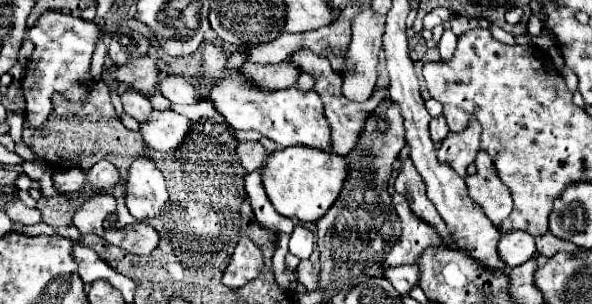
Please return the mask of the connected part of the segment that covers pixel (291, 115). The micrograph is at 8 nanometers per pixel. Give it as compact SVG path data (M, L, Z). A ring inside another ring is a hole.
M208 45L204 49L202 69L198 75L166 77L160 81L160 91L172 103L196 103L198 95L194 91L194 85L204 79L210 79L212 91L204 99L210 99L214 107L226 117L226 121L234 129L256 129L264 137L276 141L280 147L306 145L306 147L316 147L316 149L326 149L326 151L330 149L330 125L326 123L322 101L314 89L300 91L296 87L286 87L276 93L264 93L264 91L258 91L252 83L248 83L238 71L220 79L220 75L224 73L224 65L226 65L226 59L222 55L222 49L216 45Z

